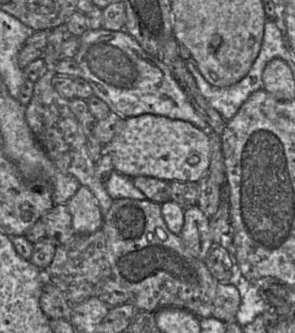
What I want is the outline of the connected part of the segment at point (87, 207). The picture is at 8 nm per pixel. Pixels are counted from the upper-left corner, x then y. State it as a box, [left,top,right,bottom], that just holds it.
[66,185,103,234]

